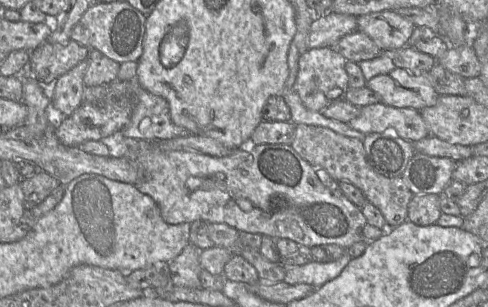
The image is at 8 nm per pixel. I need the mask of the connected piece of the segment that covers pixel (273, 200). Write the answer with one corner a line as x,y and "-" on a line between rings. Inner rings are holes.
113,134
101,139
109,149
109,156
128,158
142,165
146,177
134,186
150,196
158,206
163,220
169,225
194,221
226,224
237,231
260,234
273,239
285,238
299,246
314,247
336,244
344,249
364,240
362,231
367,220
341,191
325,170
315,169
290,145
247,144
228,155
212,157
206,154
183,150
161,150
152,141
123,137

